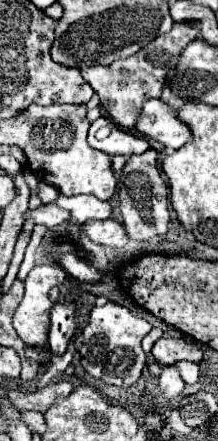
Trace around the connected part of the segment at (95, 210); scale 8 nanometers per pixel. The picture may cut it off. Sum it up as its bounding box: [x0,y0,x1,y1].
[51,194,111,224]

